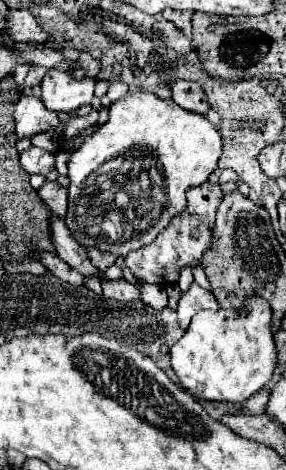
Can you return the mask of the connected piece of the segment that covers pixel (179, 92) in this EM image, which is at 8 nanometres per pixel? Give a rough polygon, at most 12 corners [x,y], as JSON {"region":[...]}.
{"region":[[177,80],[173,100],[187,112],[205,116],[207,96],[195,82]]}

